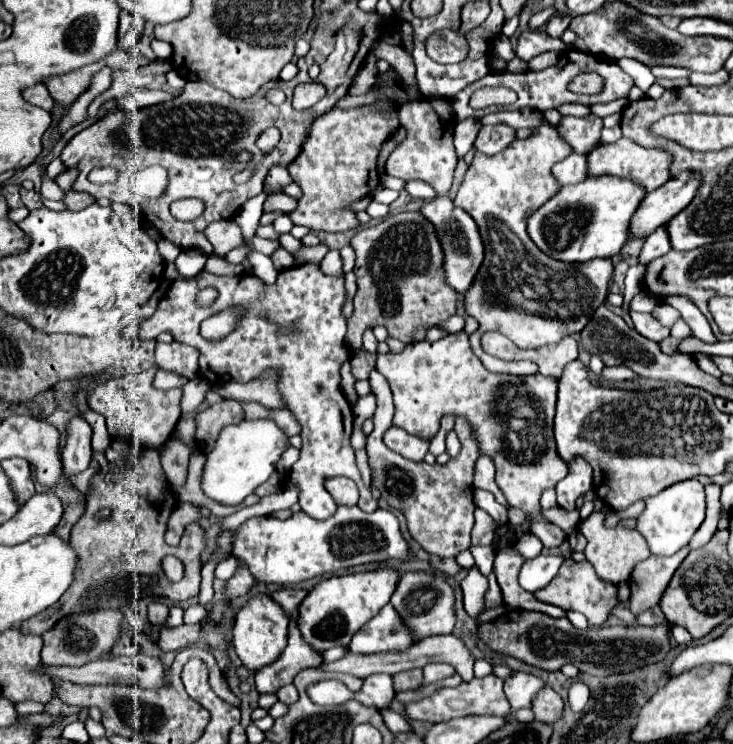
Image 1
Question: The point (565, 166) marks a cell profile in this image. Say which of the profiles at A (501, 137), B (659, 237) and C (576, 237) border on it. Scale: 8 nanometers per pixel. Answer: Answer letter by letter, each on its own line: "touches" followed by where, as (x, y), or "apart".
A: apart
B: apart
C: touches (573, 183)

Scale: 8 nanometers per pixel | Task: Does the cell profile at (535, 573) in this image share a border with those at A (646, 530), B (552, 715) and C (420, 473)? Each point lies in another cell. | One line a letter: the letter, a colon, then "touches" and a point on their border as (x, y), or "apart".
A: apart
B: apart
C: apart

